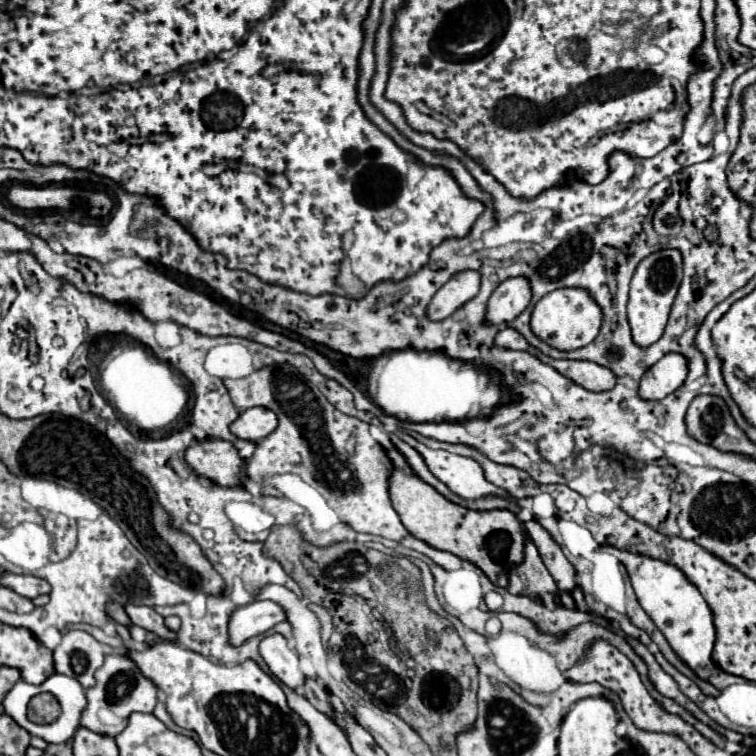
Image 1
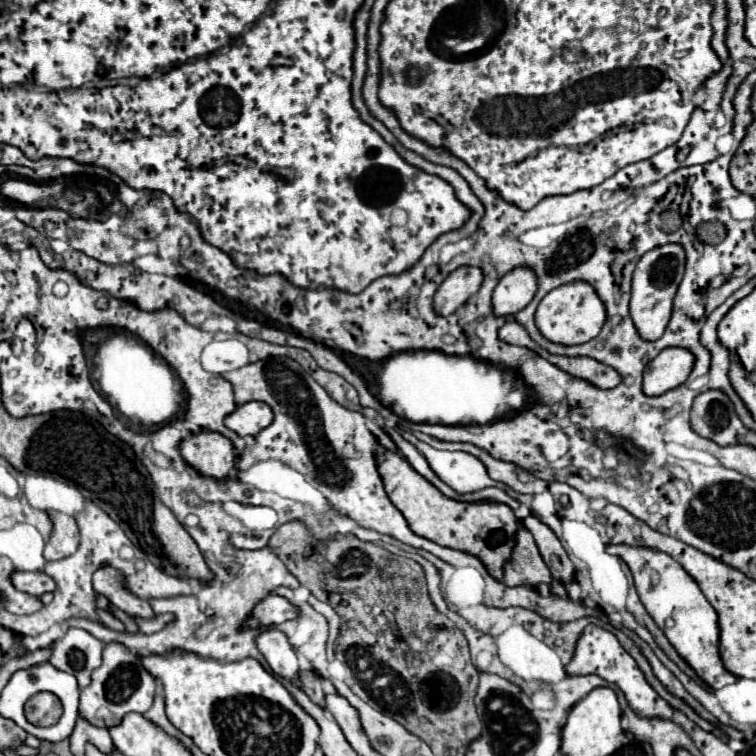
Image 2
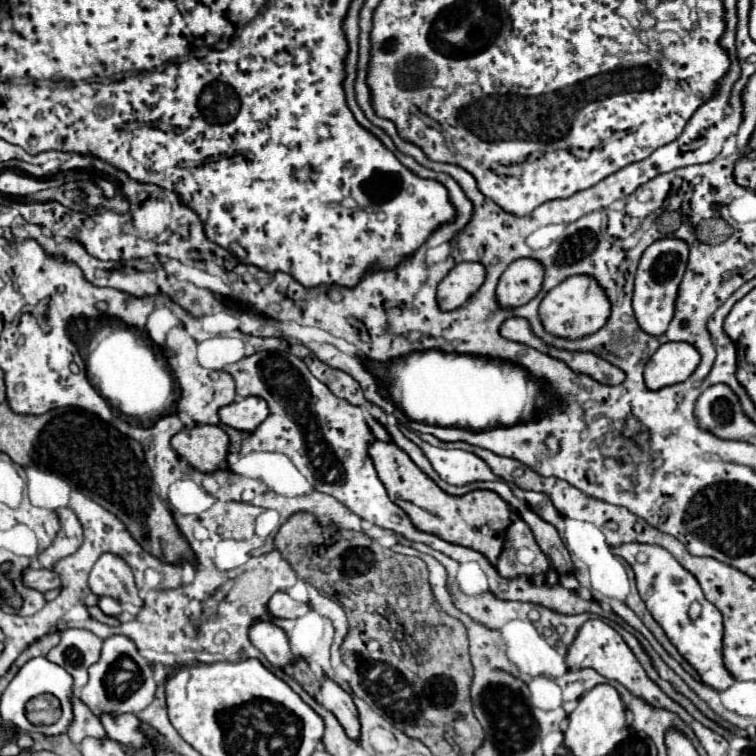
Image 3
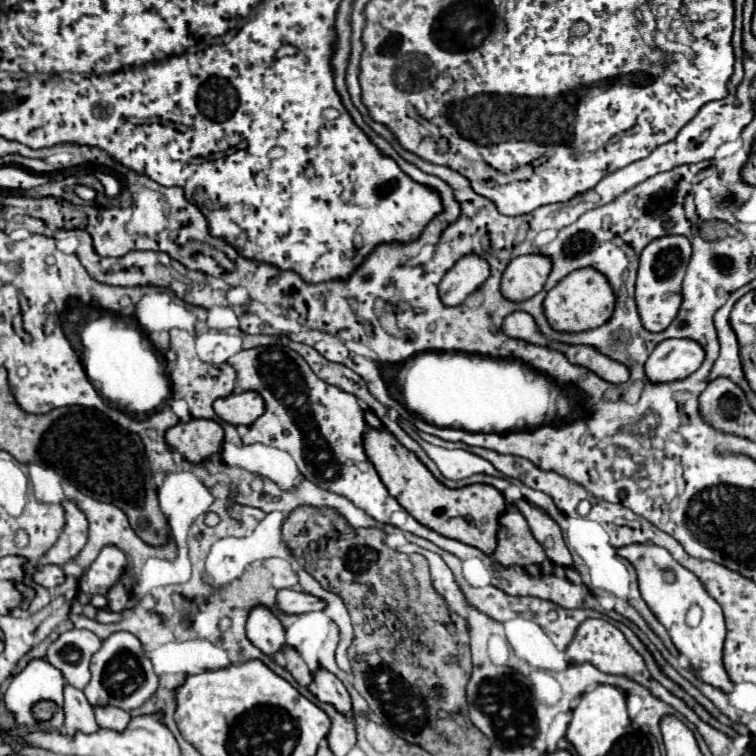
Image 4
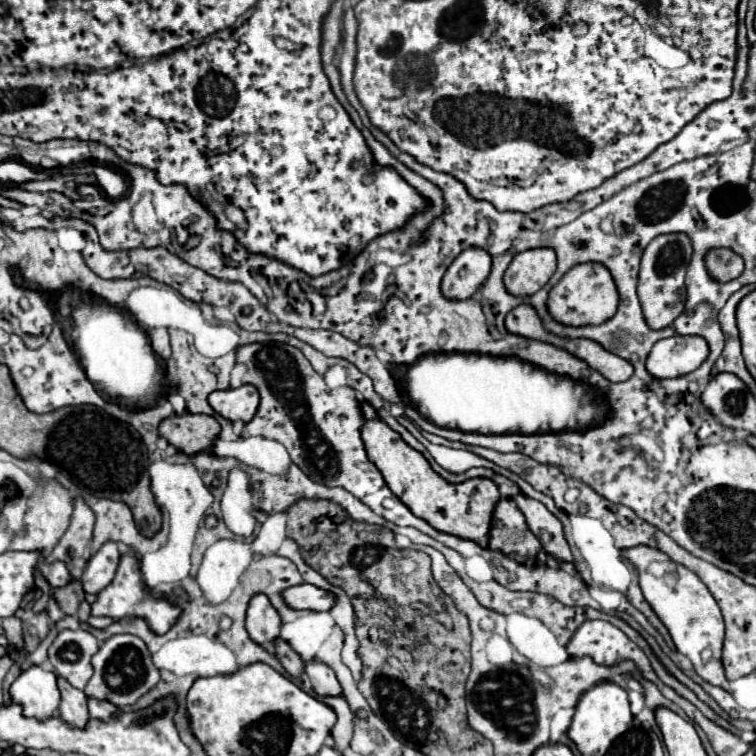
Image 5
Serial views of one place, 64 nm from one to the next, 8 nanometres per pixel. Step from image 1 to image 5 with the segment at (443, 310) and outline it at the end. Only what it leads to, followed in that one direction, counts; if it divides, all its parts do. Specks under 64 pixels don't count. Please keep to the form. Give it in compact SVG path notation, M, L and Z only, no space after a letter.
M466 248L460 252L442 280L442 294L450 300L466 300L478 292L490 274L492 258L482 248Z

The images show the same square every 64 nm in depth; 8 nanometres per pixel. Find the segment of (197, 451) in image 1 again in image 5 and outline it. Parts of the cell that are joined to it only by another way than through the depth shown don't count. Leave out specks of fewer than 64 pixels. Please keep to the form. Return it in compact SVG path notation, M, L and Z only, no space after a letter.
M184 412L162 420L158 432L178 450L186 454L196 454L200 450L212 448L220 432L220 424L214 416Z

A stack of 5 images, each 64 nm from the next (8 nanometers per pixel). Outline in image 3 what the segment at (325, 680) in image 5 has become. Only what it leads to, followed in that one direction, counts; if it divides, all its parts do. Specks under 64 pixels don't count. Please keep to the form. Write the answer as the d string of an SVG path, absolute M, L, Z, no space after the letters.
M326 676L322 686L320 686L318 700L320 700L322 706L326 706L328 710L334 712L334 716L338 718L338 722L344 726L344 730L348 732L348 736L352 740L360 738L358 712L356 712L356 706L352 702L352 696L346 690L342 690L334 680L330 680Z

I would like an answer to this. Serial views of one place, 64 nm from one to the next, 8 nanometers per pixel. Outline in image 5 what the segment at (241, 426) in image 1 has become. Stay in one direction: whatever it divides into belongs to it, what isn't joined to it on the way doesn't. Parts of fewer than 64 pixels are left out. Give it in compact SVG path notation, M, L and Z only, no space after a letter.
M242 384L238 388L210 392L208 402L214 408L214 412L224 416L226 420L250 422L258 410L260 398L252 384Z

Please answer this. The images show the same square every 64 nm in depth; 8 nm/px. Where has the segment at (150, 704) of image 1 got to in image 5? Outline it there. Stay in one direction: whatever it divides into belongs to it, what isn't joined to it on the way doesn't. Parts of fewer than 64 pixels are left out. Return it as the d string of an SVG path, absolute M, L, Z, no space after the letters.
M118 634L106 640L100 646L100 650L94 654L92 666L94 666L94 674L88 680L84 692L92 698L108 700L118 708L134 704L142 694L154 688L160 680L160 672L152 664L146 644L138 636L132 636L132 634Z

